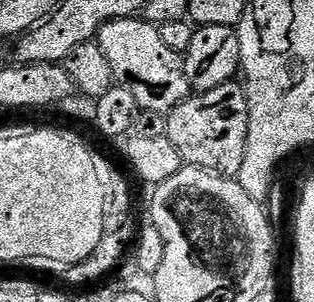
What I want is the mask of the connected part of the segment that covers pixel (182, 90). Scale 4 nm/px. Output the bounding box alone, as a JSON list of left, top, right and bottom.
[96,16,192,114]

